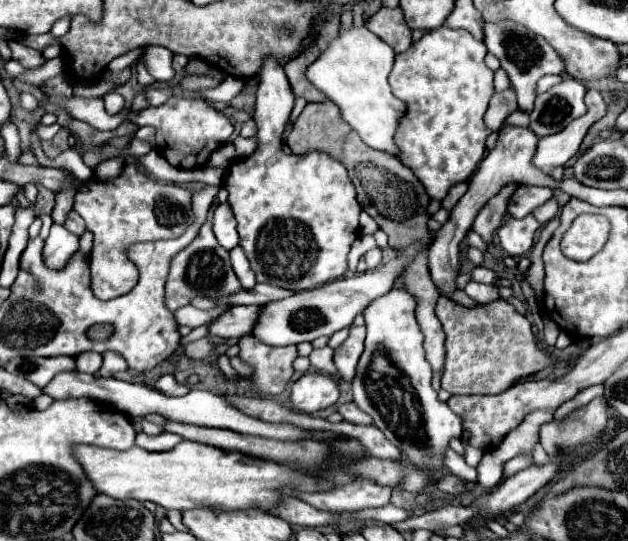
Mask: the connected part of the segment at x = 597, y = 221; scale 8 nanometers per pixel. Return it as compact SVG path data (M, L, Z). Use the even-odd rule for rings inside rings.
M582 214L564 234L562 252L572 260L590 260L598 250L602 250L608 232L610 222L606 222L606 218L596 214Z

